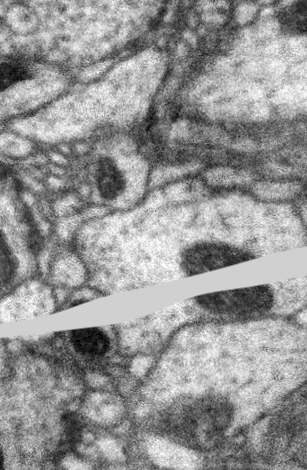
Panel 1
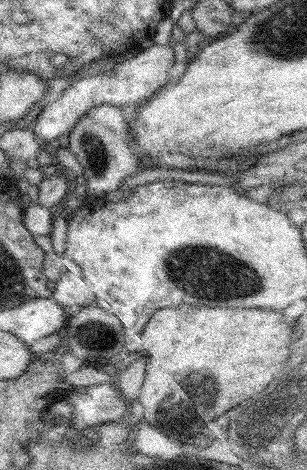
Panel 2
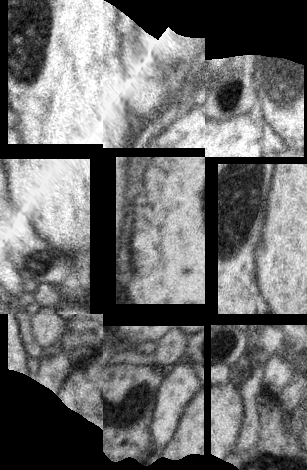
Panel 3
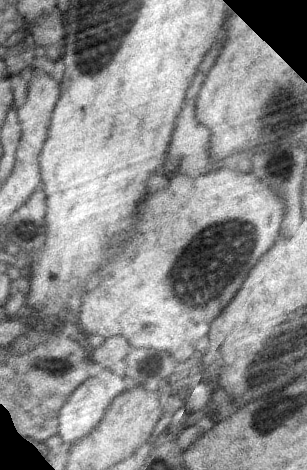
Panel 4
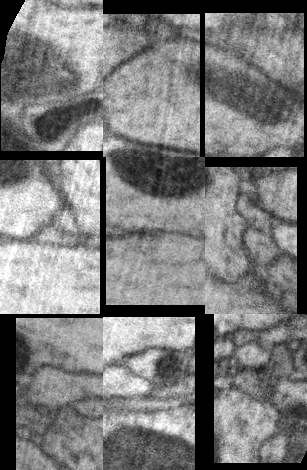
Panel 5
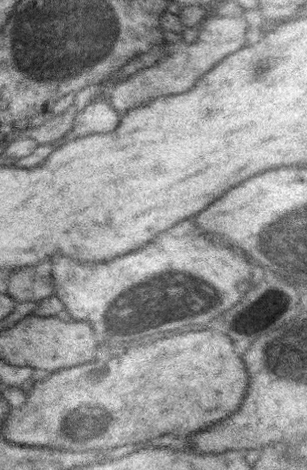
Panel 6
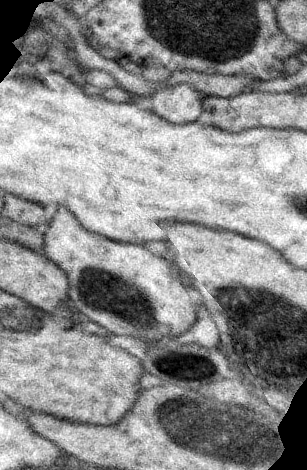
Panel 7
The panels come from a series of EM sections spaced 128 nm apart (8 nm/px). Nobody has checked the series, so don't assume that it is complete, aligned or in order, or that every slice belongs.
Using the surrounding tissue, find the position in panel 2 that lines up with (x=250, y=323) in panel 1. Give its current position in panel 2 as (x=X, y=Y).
(x=246, y=305)

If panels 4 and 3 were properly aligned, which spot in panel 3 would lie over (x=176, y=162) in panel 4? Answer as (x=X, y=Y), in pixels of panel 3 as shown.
(x=148, y=137)

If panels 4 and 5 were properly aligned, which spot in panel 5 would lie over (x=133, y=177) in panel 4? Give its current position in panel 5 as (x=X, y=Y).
(x=85, y=274)

